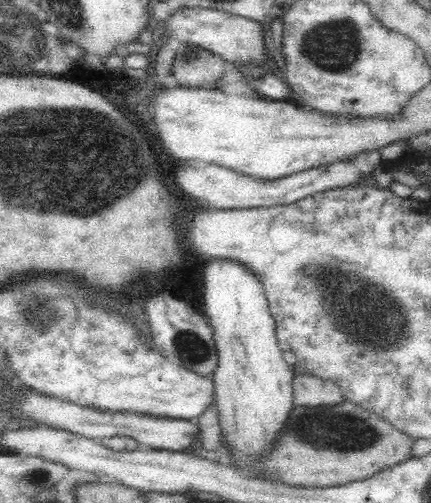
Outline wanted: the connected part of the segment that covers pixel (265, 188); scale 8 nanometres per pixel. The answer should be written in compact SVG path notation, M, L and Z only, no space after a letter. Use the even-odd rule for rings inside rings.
M377 152L363 153L347 161L337 161L272 181L263 181L240 175L231 169L202 161L194 161L189 166L179 167L176 175L178 186L201 209L225 210L274 207L297 202L299 199L307 198L316 192L357 187L365 182L365 178L369 174L370 176L374 174L378 159Z

